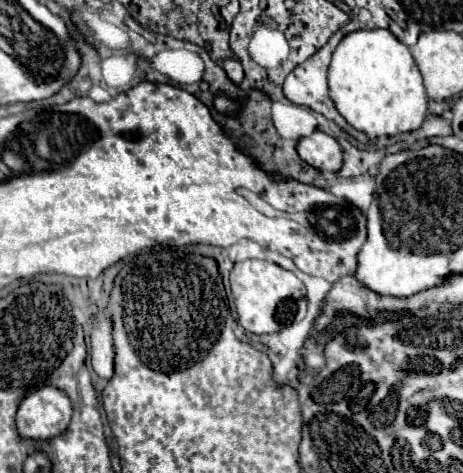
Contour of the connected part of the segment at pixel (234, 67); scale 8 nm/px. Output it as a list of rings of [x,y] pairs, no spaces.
[[[224,59],[222,61],[222,69],[226,71],[226,75],[238,85],[240,81],[242,81],[242,77],[244,77],[244,71],[242,71],[242,65],[240,65],[240,61],[238,59]]]

